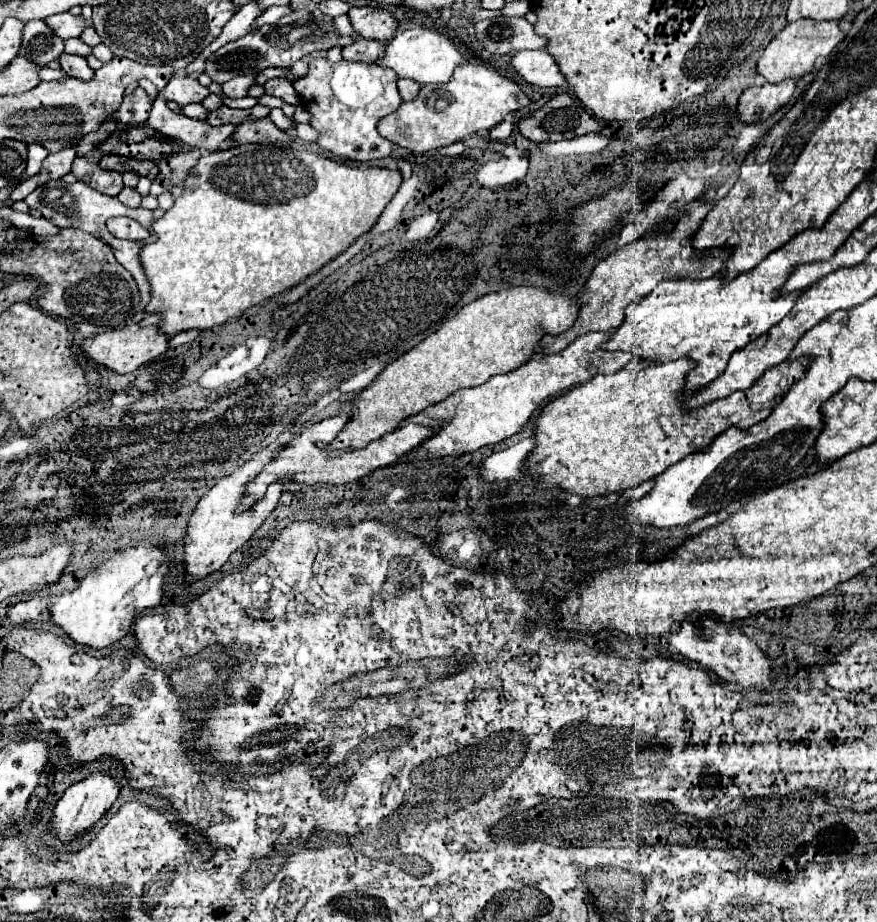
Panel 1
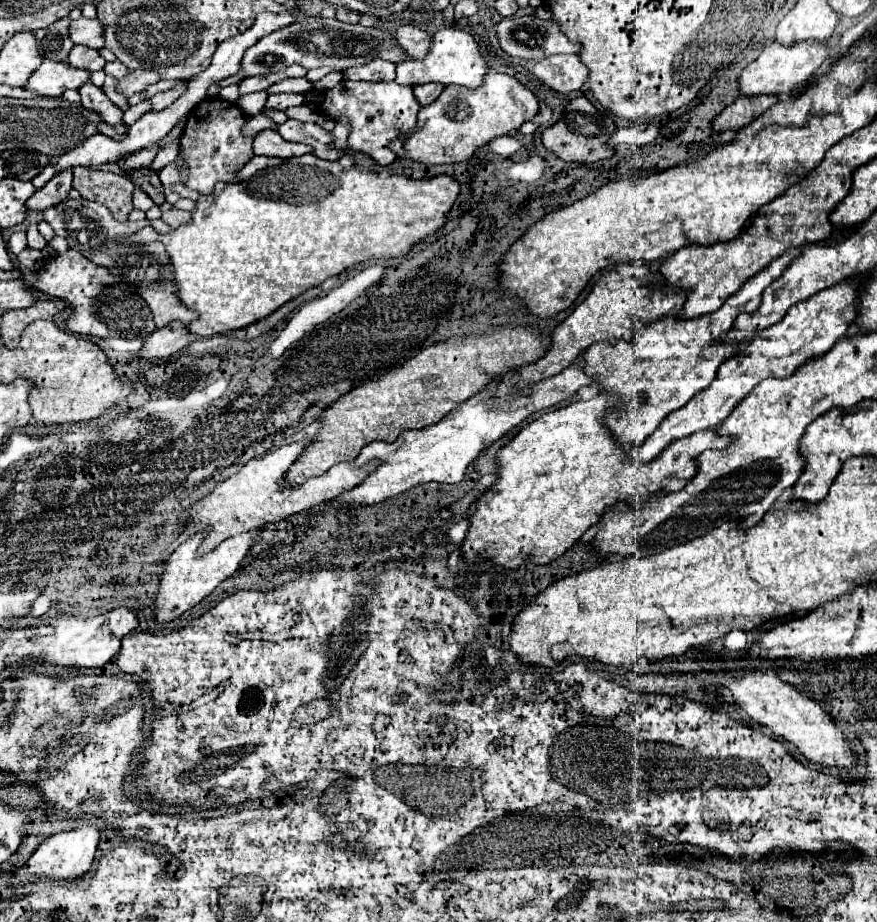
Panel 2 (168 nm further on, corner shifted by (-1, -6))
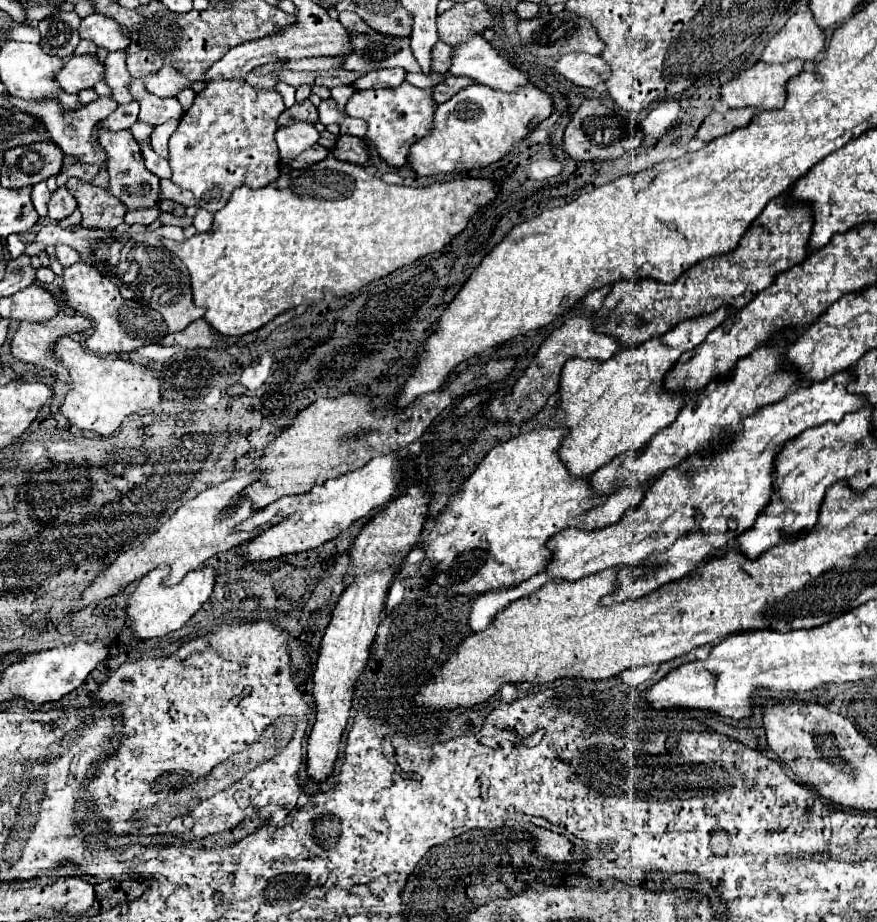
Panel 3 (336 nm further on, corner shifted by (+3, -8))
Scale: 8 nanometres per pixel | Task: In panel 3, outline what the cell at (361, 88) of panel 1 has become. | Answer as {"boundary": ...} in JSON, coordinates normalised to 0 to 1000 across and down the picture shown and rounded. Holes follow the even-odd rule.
{"boundary":[[[460,90],[444,99],[405,99],[396,112],[398,127],[412,127],[421,133],[416,153],[430,162],[430,166],[448,181],[460,181],[471,155],[487,149],[494,140],[494,123],[498,112],[494,110],[494,97],[478,97],[469,90]]]}

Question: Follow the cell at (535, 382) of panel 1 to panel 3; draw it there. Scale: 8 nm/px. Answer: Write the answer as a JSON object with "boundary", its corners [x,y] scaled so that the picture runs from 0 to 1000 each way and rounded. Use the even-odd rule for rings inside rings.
{"boundary":[[[448,491],[423,498],[414,509],[375,520],[371,526],[357,528],[352,537],[332,537],[318,543],[318,567],[302,574],[293,582],[275,591],[275,602],[286,611],[300,611],[330,600],[359,595],[375,585],[382,585],[403,565],[421,559],[421,554],[437,550],[446,543],[453,524],[457,522],[457,507],[450,502]]]}

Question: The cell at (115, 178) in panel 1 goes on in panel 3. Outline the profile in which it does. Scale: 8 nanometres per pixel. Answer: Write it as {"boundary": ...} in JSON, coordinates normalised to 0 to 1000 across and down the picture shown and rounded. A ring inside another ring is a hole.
{"boundary":[[[79,194],[76,205],[86,214],[90,229],[95,231],[95,246],[129,251],[140,242],[145,229],[143,225],[138,225],[138,220],[133,220],[133,216],[129,216],[129,211],[124,211],[122,205],[108,203],[92,194]]]}

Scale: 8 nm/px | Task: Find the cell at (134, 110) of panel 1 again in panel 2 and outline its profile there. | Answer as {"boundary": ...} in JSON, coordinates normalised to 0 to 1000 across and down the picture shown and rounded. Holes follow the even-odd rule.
{"boundary":[[[213,90],[200,94],[200,97],[195,97],[195,99],[188,99],[188,101],[179,101],[179,103],[174,103],[174,105],[170,107],[174,120],[184,120],[184,118],[193,116],[193,114],[195,114],[195,112],[197,112],[197,110],[211,99],[211,92],[213,92]]]}

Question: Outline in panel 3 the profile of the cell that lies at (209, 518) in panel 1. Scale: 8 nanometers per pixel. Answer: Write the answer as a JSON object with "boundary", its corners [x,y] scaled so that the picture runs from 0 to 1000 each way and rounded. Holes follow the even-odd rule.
{"boundary":[[[193,615],[174,617],[170,624],[165,624],[158,630],[154,641],[145,650],[143,663],[145,663],[145,669],[149,671],[149,682],[152,682],[154,695],[168,695],[174,691],[186,691],[190,687],[206,682],[229,661],[229,656],[238,650],[247,621],[241,615],[225,617],[225,619],[213,621],[209,626],[209,630],[204,634],[197,634],[197,637],[186,632],[188,624],[193,624]]]}

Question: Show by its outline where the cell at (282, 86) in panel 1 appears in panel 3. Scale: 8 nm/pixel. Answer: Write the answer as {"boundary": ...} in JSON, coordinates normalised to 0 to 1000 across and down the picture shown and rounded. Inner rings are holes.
{"boundary":[[[348,110],[343,114],[334,114],[330,118],[325,118],[318,127],[318,138],[323,136],[332,136],[332,133],[355,133],[359,136],[364,131],[364,123],[361,123],[361,116],[357,116],[355,110]]]}

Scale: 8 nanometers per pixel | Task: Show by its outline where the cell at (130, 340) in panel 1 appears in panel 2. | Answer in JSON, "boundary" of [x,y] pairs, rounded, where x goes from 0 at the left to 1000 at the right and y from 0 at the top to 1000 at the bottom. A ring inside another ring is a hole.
{"boundary":[[[197,348],[190,355],[177,357],[172,363],[168,363],[156,387],[158,389],[188,389],[206,381],[211,374],[216,374],[222,368],[227,366],[218,363],[209,350]]]}

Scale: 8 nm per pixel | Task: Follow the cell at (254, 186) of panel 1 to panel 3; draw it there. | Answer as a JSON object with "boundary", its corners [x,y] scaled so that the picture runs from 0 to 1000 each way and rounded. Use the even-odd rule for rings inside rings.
{"boundary":[[[375,168],[375,172],[359,177],[357,181],[350,183],[334,183],[330,190],[320,188],[320,192],[309,198],[307,203],[298,203],[298,205],[286,205],[286,203],[273,203],[270,207],[266,207],[266,214],[261,216],[259,225],[245,231],[245,240],[243,240],[243,248],[238,253],[225,253],[218,259],[211,259],[206,264],[202,261],[186,261],[188,268],[193,272],[197,272],[216,292],[218,296],[218,309],[220,309],[220,326],[225,329],[225,333],[234,333],[234,348],[238,352],[243,352],[250,361],[254,363],[279,363],[286,359],[298,357],[302,350],[307,350],[309,346],[314,346],[316,342],[339,333],[339,331],[359,331],[364,326],[371,324],[371,316],[380,316],[382,322],[393,322],[398,318],[409,316],[412,311],[421,309],[423,305],[439,300],[462,287],[473,285],[475,281],[503,272],[507,266],[514,264],[517,257],[521,257],[532,242],[537,240],[537,235],[553,225],[555,220],[560,220],[567,214],[567,198],[560,194],[521,194],[521,196],[503,196],[503,198],[494,198],[489,203],[462,203],[462,201],[444,201],[437,194],[421,190],[416,185],[416,181],[405,179],[405,177],[396,177],[396,175],[387,175],[380,168]]]}

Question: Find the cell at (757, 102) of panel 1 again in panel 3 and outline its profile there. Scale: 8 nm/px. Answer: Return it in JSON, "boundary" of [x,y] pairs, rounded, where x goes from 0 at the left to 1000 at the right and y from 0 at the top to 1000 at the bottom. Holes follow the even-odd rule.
{"boundary":[[[831,118],[827,123],[808,123],[804,127],[804,131],[799,133],[797,142],[792,144],[792,149],[808,155],[808,153],[813,153],[813,151],[840,140],[840,138],[854,136],[854,131],[859,129],[861,123],[863,120],[831,120]]]}

